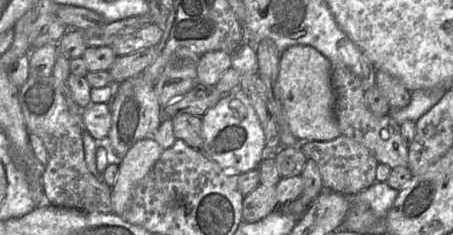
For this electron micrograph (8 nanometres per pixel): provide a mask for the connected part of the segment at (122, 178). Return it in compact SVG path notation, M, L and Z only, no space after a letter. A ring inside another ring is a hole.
M145 138L135 143L119 164L119 175L111 189L113 212L123 215L130 205L132 193L138 182L150 171L164 149L155 138Z

